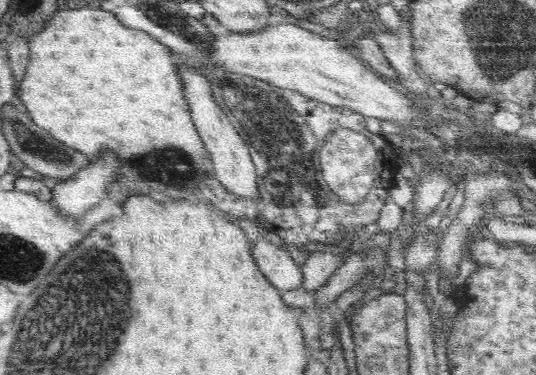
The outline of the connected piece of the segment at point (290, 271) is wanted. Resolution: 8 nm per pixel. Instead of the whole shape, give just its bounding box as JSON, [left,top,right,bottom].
[252,237,302,290]

